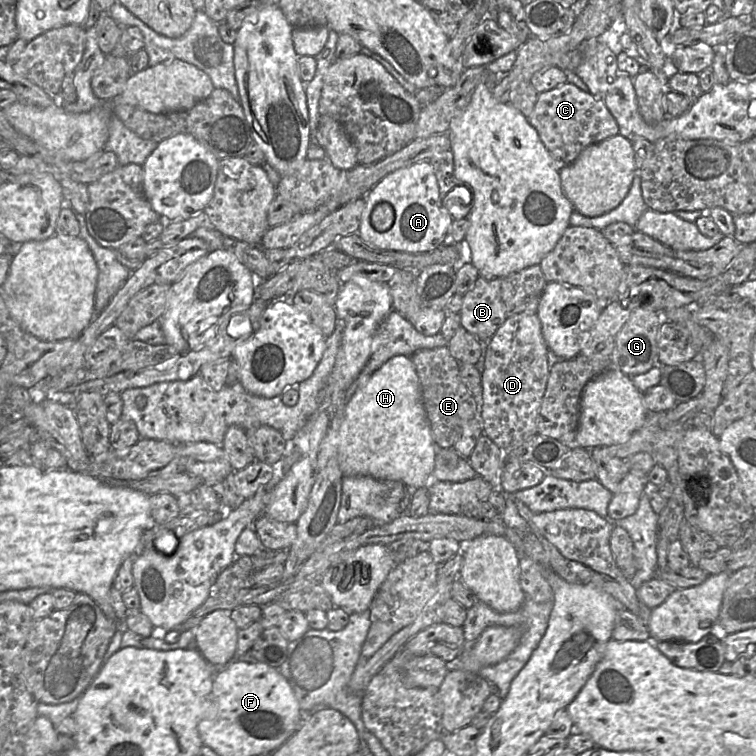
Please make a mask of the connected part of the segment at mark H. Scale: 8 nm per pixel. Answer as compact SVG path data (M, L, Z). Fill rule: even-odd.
M395 355L377 369L368 381L359 387L348 401L343 412L330 417L315 462L315 474L329 459L337 456L340 469L346 476L370 476L377 480L399 481L412 492L427 487L435 466L436 442L422 401L419 378L410 356Z

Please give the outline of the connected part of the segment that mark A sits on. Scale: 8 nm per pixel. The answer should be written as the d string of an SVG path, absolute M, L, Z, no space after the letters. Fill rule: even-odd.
M429 161L417 162L387 174L361 198L365 199L365 207L357 234L371 247L418 253L432 251L448 240L453 218L442 205L438 181ZM380 202L388 202L394 209L394 222L386 231L377 231L371 225L372 210Z

